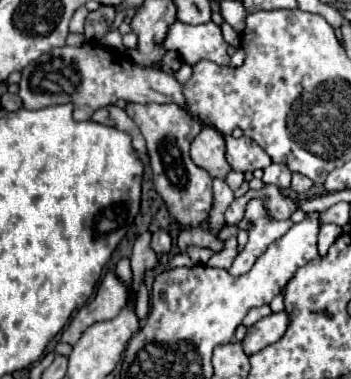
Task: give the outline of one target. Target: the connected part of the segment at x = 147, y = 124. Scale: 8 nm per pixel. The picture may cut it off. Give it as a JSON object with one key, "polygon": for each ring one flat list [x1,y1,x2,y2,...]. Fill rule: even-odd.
{"polygon":[[128,104,126,112,138,124,146,140,156,192,164,198,176,222,192,226,190,232,178,234,176,240,178,248,186,252,190,244,196,244,218,252,222,248,222,242,216,238,216,234,198,228,208,218,212,206,212,178,206,170,198,168,190,158,190,142,202,130,202,126,198,122,192,122,192,118,178,104]]}

